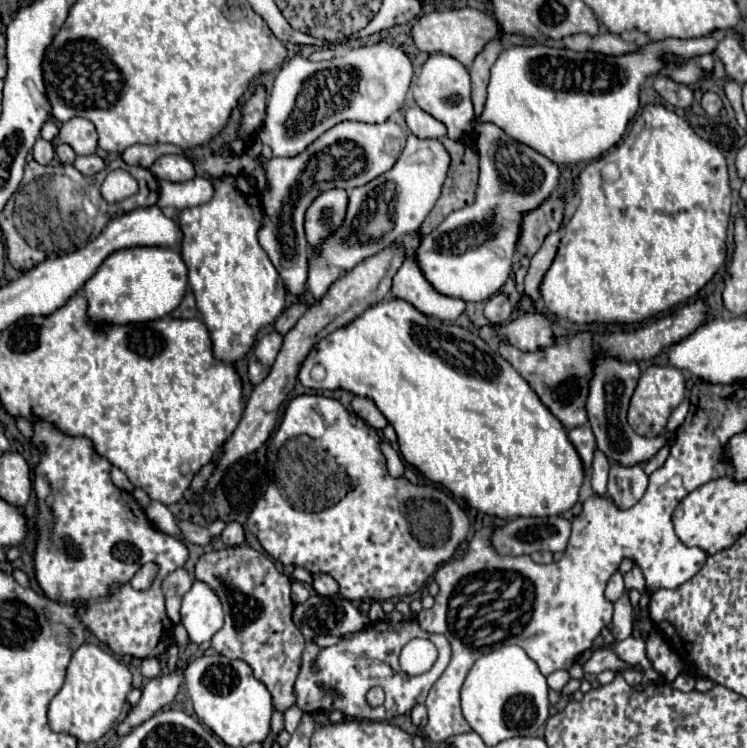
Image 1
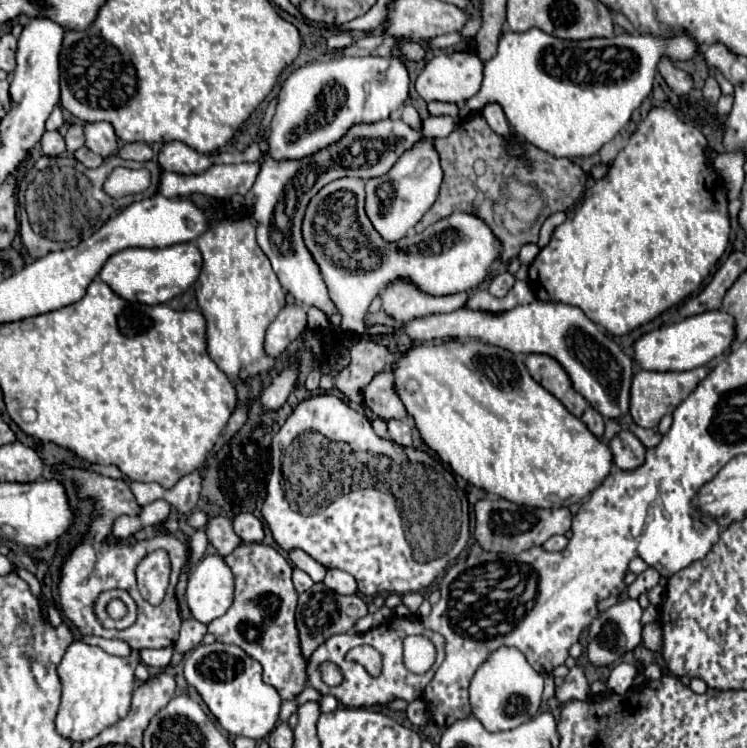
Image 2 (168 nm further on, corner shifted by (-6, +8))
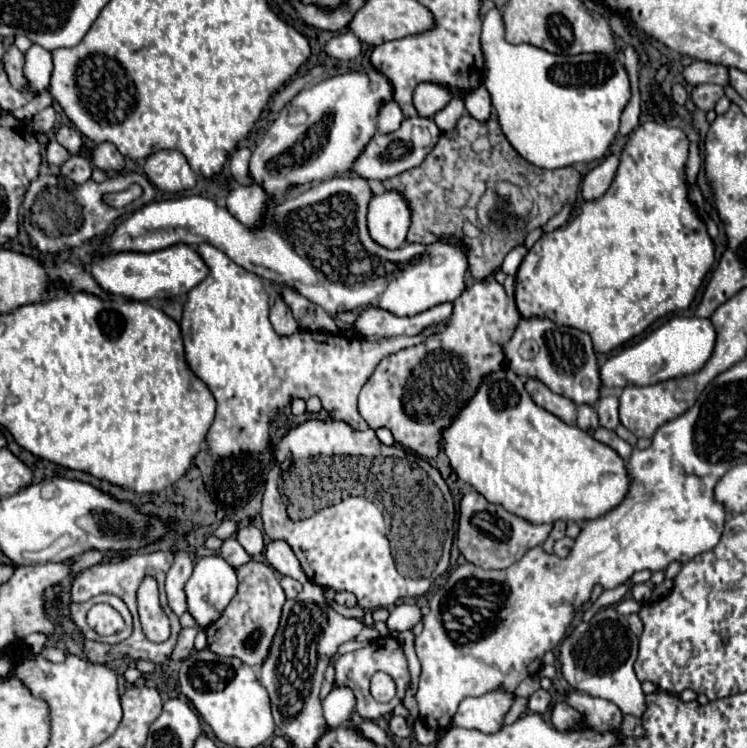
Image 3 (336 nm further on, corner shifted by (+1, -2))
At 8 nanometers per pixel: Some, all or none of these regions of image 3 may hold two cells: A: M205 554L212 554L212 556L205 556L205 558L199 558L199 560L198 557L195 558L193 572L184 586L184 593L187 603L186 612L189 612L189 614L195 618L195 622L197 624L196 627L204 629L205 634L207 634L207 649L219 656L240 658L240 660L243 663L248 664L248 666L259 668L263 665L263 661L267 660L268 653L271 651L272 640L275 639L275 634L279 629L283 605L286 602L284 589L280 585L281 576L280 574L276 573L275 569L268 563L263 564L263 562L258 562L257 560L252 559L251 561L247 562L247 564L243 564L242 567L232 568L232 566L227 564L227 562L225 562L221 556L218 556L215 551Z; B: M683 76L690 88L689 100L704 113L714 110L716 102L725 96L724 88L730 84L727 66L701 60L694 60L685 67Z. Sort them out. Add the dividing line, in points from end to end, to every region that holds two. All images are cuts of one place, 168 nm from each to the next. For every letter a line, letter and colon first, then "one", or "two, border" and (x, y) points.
A: two, border (236, 568), (236, 591), (220, 615), (203, 628)
B: two, border (690, 88), (699, 83), (717, 83), (723, 89)

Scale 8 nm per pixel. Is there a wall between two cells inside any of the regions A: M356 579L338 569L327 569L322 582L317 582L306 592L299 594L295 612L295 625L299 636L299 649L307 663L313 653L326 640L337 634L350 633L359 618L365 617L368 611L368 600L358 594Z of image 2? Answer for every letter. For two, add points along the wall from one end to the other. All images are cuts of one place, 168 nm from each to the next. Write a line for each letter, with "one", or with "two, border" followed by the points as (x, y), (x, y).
A: two, border (322, 581), (327, 587), (340, 594), (357, 594)

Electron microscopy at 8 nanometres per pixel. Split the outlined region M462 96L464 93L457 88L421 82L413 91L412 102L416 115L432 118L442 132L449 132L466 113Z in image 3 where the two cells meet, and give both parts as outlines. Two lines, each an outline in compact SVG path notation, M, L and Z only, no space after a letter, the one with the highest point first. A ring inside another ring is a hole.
M421 82L413 91L412 102L416 115L432 118L435 113L443 110L450 100L462 99L462 96L464 93L457 88L436 82Z
M454 98L443 110L435 113L432 119L442 132L449 132L455 128L464 113L466 113L466 109L462 99Z

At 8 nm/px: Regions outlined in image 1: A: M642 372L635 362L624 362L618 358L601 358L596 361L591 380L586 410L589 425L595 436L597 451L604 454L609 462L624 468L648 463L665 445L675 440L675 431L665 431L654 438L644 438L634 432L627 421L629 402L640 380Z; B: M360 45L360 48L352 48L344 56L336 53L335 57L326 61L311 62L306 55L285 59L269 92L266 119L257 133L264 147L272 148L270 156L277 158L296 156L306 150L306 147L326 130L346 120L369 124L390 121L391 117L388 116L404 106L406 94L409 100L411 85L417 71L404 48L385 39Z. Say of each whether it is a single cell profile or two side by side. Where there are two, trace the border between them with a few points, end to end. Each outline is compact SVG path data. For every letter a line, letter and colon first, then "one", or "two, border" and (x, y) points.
A: one
B: one

